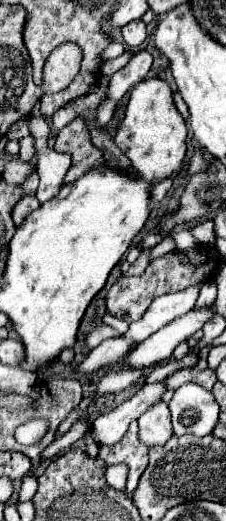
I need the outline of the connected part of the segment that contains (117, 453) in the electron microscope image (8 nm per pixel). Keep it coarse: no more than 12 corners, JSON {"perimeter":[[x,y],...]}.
{"perimeter":[[137,422],[121,442],[99,446],[107,466],[117,462],[129,470],[125,492],[131,496],[147,466],[149,448],[137,440]]}

